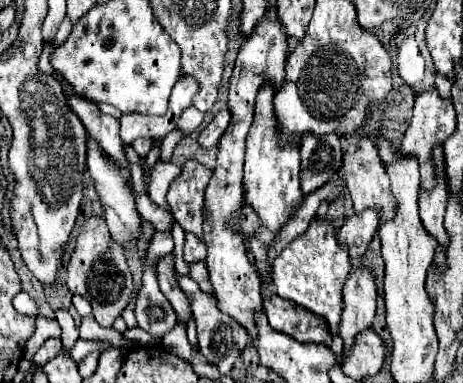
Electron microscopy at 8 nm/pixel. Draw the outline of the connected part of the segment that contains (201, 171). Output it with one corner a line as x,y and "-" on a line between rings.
189,160
183,164
183,172
167,192
167,206
173,212
177,224
195,236
201,238
201,230
205,224
203,216
203,194
205,186
211,180
211,170
199,164
197,160

